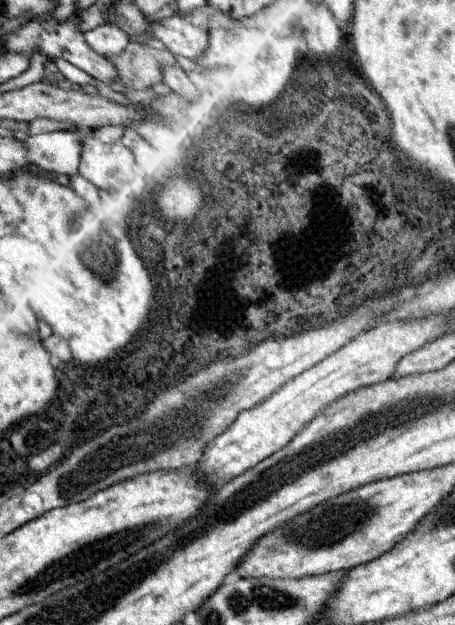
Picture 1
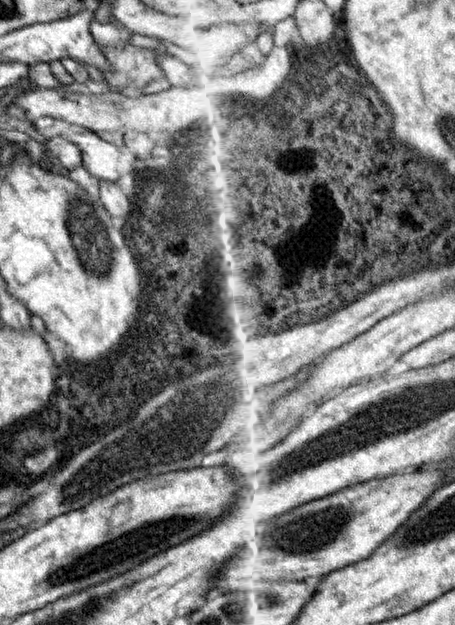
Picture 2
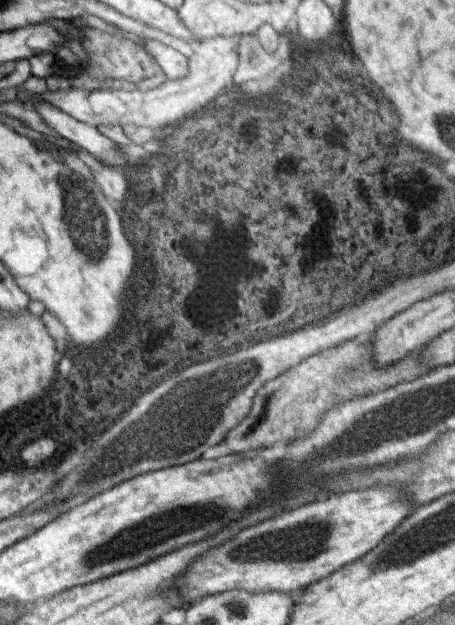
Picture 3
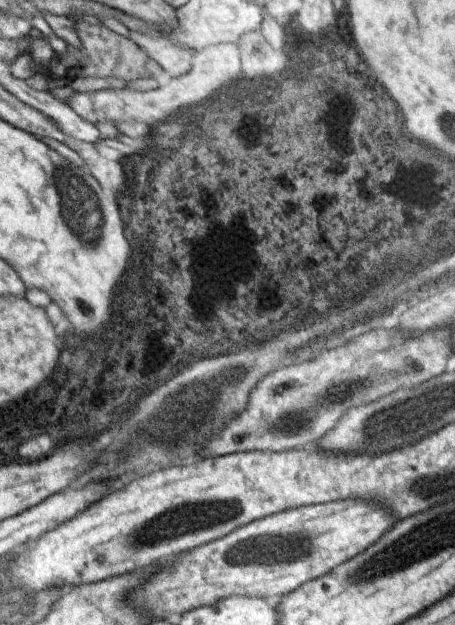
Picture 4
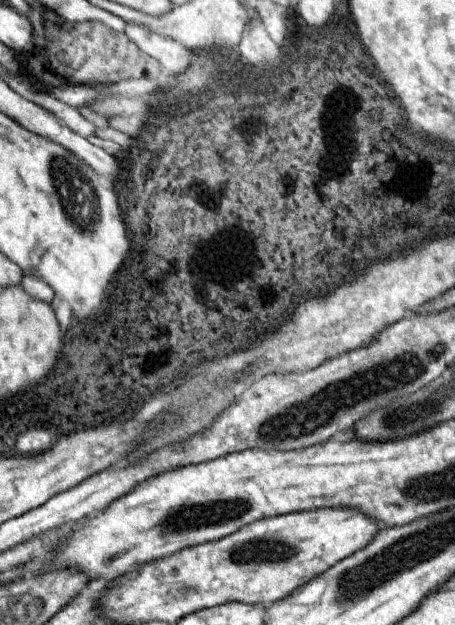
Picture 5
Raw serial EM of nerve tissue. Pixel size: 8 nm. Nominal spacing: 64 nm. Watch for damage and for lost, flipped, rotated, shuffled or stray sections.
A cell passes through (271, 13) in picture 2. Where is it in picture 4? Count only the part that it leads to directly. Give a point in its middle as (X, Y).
(218, 17)

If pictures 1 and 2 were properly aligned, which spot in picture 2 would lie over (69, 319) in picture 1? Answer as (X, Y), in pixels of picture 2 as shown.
(66, 328)

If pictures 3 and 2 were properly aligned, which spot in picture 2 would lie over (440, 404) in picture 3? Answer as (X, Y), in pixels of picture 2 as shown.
(440, 399)

